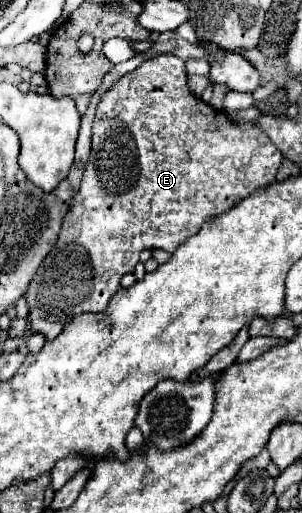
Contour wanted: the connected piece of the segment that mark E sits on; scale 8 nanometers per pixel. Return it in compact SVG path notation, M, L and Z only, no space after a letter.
M163 54L159 58L151 58L147 62L143 62L135 72L123 76L117 84L113 84L113 88L101 98L97 114L95 114L95 122L93 122L93 148L91 148L91 156L89 162L85 164L85 172L83 172L83 180L81 180L81 188L73 198L73 204L63 220L63 228L59 234L59 240L55 244L55 248L51 250L51 254L47 254L47 258L41 262L39 270L35 272L35 276L31 278L27 292L25 292L25 300L29 306L29 330L31 332L39 332L45 336L45 340L53 340L55 336L61 334L61 330L79 314L83 312L103 312L111 300L111 296L119 290L119 282L123 274L129 274L135 270L137 262L139 262L139 254L141 250L149 248L161 248L165 252L175 252L187 238L191 238L193 234L199 232L199 228L203 226L205 220L227 212L229 208L233 208L239 200L247 198L249 194L253 194L257 188L267 186L275 180L275 174L281 166L283 154L277 152L275 144L271 142L271 138L267 138L267 134L263 134L255 122L233 122L229 120L229 116L223 110L213 110L209 104L205 104L203 100L199 100L197 96L193 96L187 88L187 70L185 70L185 62L171 56L171 54Z

